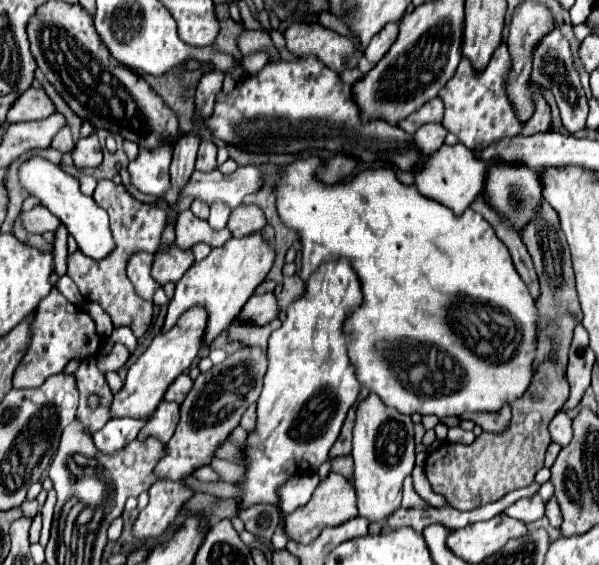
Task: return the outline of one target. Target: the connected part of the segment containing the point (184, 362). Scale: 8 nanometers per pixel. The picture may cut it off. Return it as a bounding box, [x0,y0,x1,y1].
[111,306,207,418]

